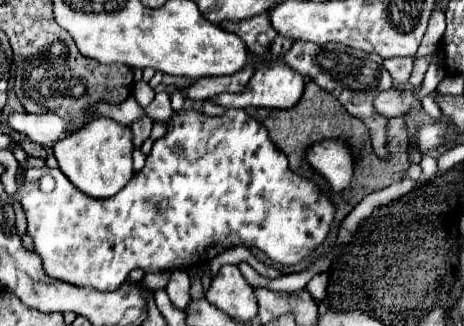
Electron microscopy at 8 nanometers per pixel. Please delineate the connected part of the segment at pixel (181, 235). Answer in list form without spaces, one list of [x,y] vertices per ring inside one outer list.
[[[184,109],[184,111],[174,113],[168,131],[160,139],[154,141],[152,151],[146,155],[146,165],[140,171],[136,171],[134,177],[130,179],[130,183],[110,199],[94,199],[94,197],[84,195],[78,187],[74,187],[70,183],[70,179],[60,169],[50,169],[50,167],[28,169],[28,171],[24,171],[24,175],[26,175],[26,183],[24,183],[24,187],[18,189],[18,201],[26,211],[28,233],[34,239],[34,251],[42,257],[44,271],[50,277],[60,279],[64,283],[78,285],[78,287],[92,287],[102,293],[118,289],[128,279],[128,273],[134,269],[142,269],[144,273],[162,273],[162,271],[174,271],[174,269],[188,271],[192,267],[210,263],[214,257],[218,257],[222,251],[226,251],[230,247],[258,249],[264,255],[268,255],[274,265],[294,267],[294,265],[302,263],[306,257],[310,257],[318,247],[322,247],[322,243],[326,241],[326,237],[330,233],[330,225],[332,225],[334,213],[336,213],[336,203],[330,199],[330,195],[326,191],[322,191],[314,181],[298,177],[288,167],[288,159],[284,157],[284,153],[280,153],[280,149],[276,149],[276,145],[268,139],[268,131],[264,129],[264,125],[260,125],[244,109],[226,109],[224,115],[220,115],[220,117],[210,117],[196,109]]]

